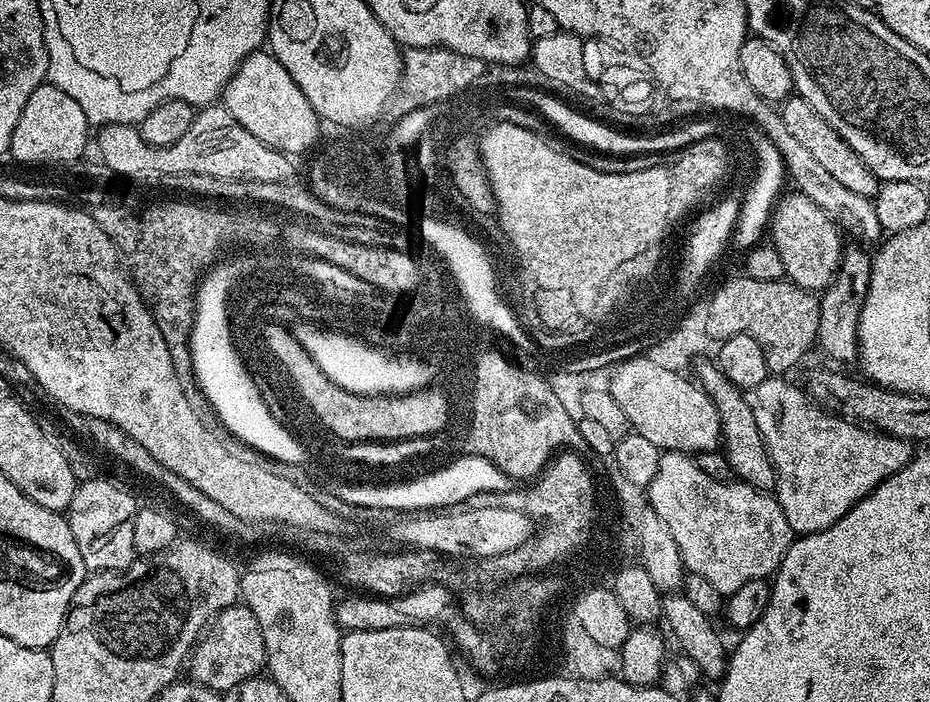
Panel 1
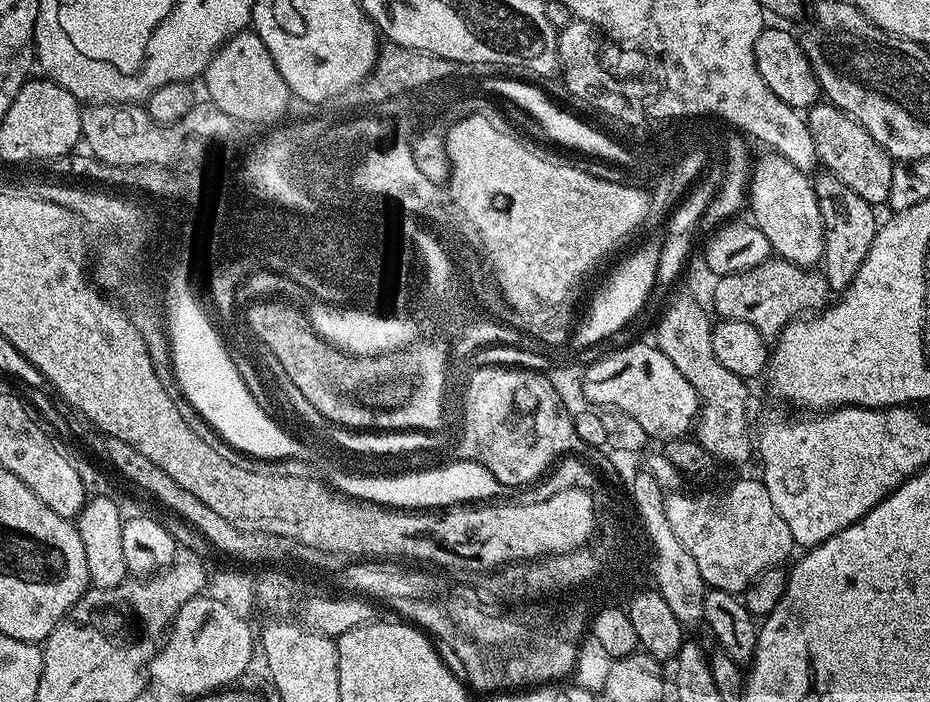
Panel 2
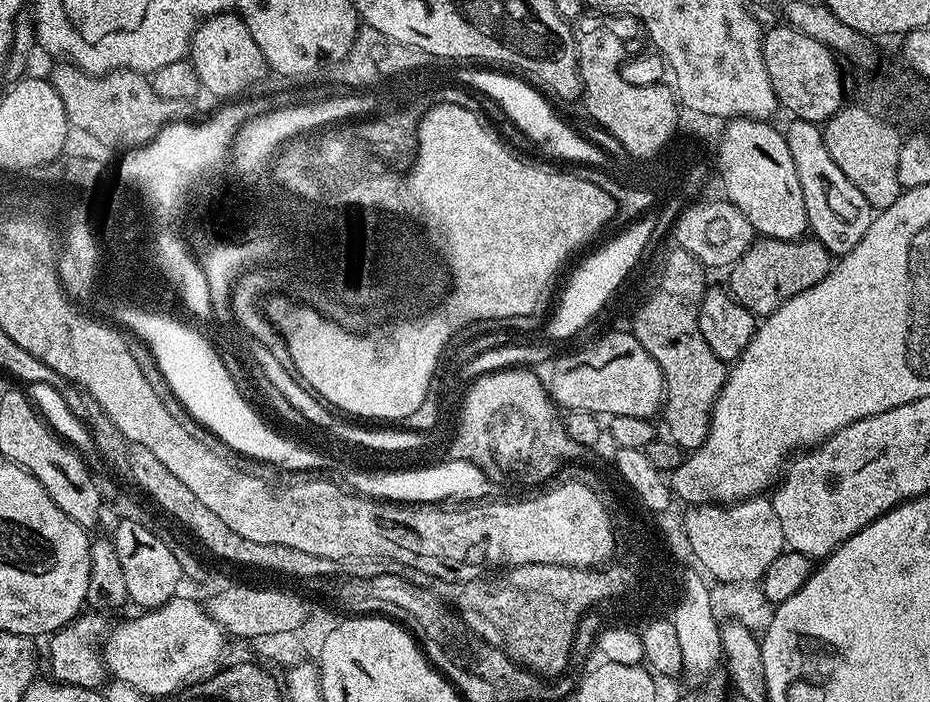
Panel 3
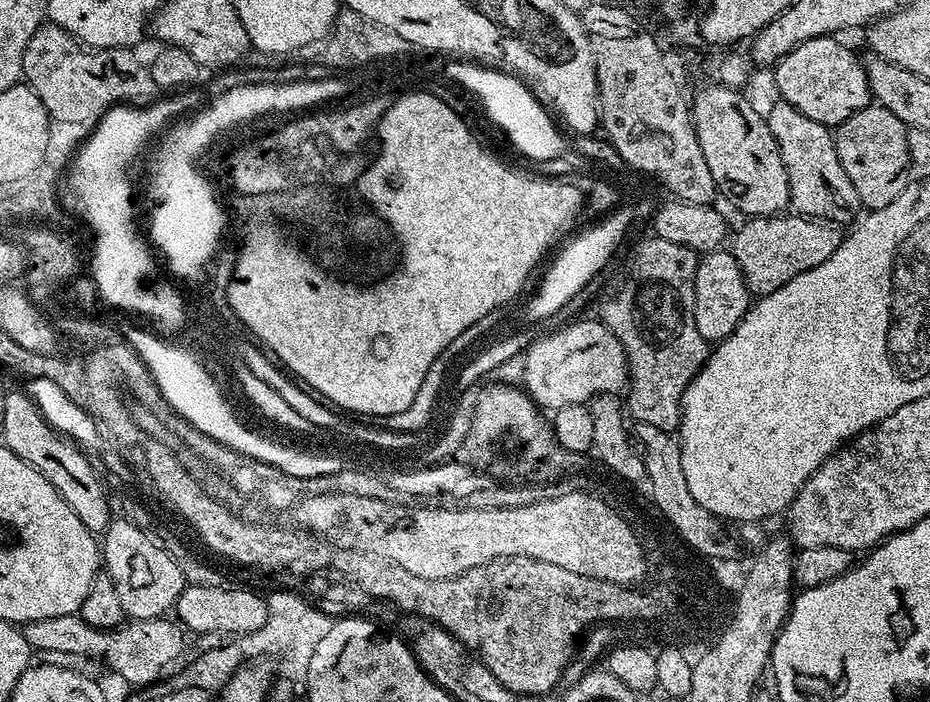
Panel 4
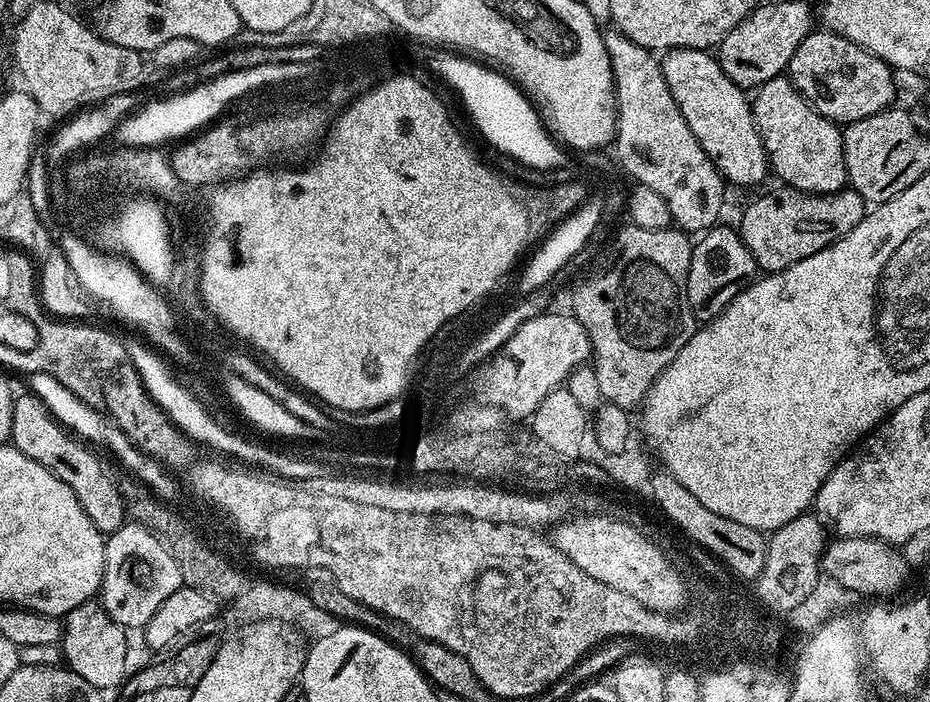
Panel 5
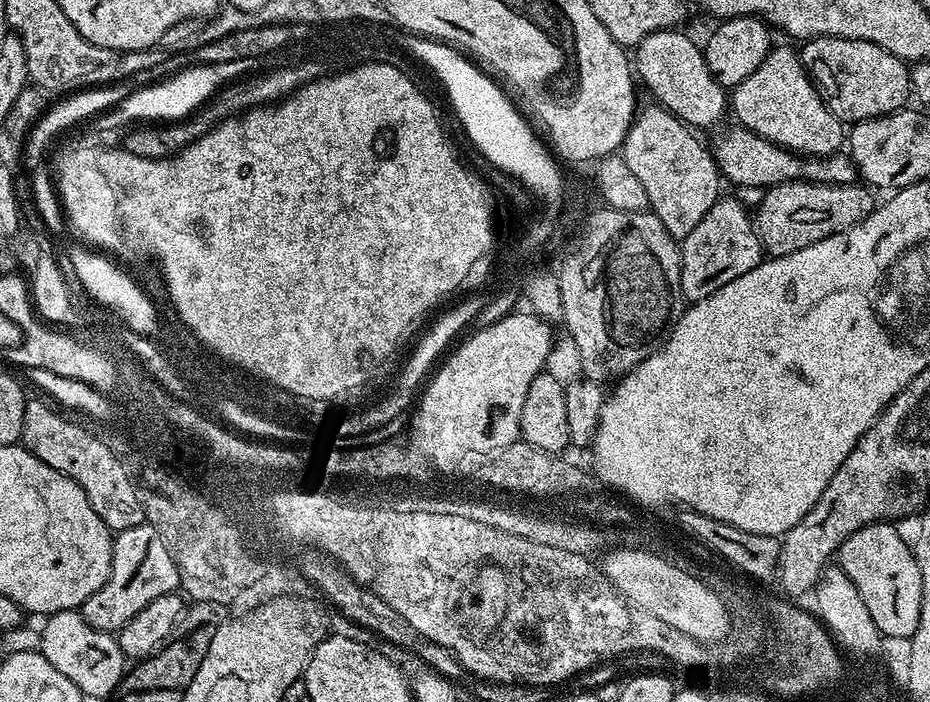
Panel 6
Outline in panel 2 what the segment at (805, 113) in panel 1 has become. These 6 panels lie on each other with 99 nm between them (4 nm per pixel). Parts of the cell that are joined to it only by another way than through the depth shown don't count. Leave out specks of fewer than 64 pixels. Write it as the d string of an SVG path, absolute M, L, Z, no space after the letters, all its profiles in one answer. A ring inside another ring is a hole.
M817 102L807 109L806 119L810 138L814 138L816 147L816 159L821 165L824 164L831 175L836 176L858 198L862 198L867 204L873 206L887 205L890 194L890 180L894 167L894 161L887 152L870 138L870 134L855 120L849 112L843 112L827 102Z

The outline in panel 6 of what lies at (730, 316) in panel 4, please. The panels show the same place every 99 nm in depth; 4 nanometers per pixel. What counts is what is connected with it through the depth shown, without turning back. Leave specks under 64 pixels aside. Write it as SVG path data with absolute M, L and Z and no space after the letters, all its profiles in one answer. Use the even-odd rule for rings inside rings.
M728 194L721 195L719 200L710 206L706 218L686 234L680 244L680 261L682 262L682 294L685 301L704 300L710 294L722 290L726 282L742 278L746 270L754 270L762 259L760 236L756 232L754 216L744 209L740 200Z

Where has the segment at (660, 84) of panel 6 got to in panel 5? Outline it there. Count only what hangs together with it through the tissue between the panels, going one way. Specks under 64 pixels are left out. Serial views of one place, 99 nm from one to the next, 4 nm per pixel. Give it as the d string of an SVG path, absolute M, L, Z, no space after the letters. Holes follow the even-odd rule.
M674 48L663 57L662 67L686 126L690 126L725 181L748 188L770 176L768 152L756 129L749 97L745 89L726 78L719 59L703 48Z

